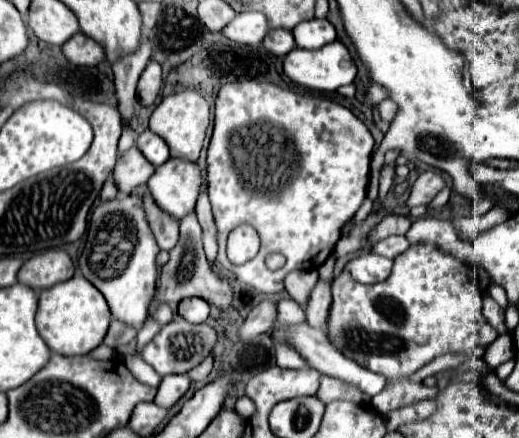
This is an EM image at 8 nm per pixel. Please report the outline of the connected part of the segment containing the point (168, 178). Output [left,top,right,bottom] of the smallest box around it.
[148,158,202,220]

